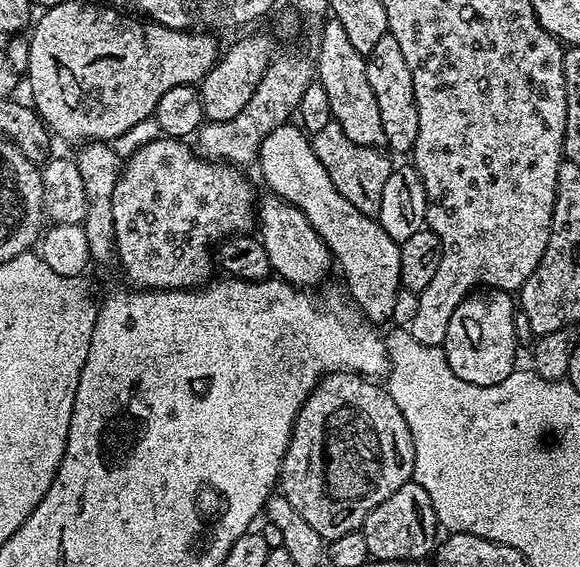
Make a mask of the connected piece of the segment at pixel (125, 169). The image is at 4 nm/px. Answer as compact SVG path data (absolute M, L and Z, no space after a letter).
M157 136L157 141L148 141L141 149L132 153L132 158L123 162L120 176L116 179L116 190L112 196L112 222L116 228L114 253L120 257L120 265L124 268L124 277L129 286L138 289L199 289L213 280L214 273L214 247L228 237L248 235L253 232L258 221L258 197L252 194L252 185L243 177L239 168L227 163L209 161L207 157L200 156L191 144L174 137Z

